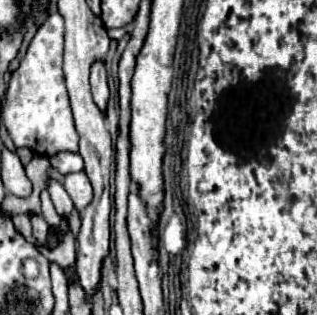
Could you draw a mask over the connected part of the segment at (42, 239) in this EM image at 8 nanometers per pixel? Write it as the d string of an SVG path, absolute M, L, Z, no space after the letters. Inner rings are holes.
M32 217L32 237L34 237L36 245L40 245L40 247L46 245L48 231L50 231L50 227L42 217Z

